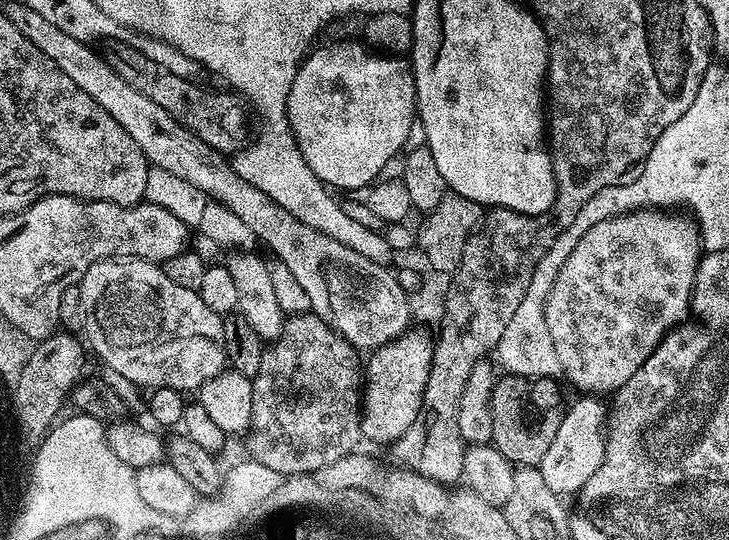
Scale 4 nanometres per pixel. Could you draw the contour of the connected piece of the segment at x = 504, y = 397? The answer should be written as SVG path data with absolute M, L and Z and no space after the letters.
M505 375L503 378L497 379L494 390L492 391L492 444L508 460L512 466L538 466L542 462L542 458L546 458L546 450L550 450L550 446L554 442L554 434L558 434L558 426L562 419L562 404L560 408L560 392L555 388L555 383L541 382L536 378L527 376Z

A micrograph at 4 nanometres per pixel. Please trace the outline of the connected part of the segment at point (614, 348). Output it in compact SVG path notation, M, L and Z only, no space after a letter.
M641 210L639 212L623 212L621 216L611 216L608 220L598 222L586 230L586 234L582 234L582 238L578 238L578 246L574 246L574 250L570 250L570 258L566 258L566 262L562 266L562 270L558 270L558 278L554 278L554 286L550 286L550 294L546 298L544 303L544 313L546 314L546 326L550 332L550 342L554 346L554 354L558 356L558 366L560 367L563 379L568 379L574 387L577 388L577 393L580 394L604 394L600 392L609 392L609 394L615 393L622 385L628 381L632 375L637 372L642 366L642 362L646 362L646 358L650 358L650 354L654 354L654 350L660 347L660 343L663 342L665 336L668 335L672 329L678 327L680 324L685 323L690 316L690 305L692 303L692 288L696 285L696 273L700 270L700 262L702 259L702 245L700 243L700 233L695 225L689 224L674 217L664 216L663 211L660 210Z

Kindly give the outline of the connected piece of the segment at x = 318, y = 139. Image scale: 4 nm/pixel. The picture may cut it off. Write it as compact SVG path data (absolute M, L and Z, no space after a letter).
M340 40L325 48L313 47L301 60L288 95L288 126L292 137L296 139L296 148L306 166L310 166L313 177L317 181L320 179L321 185L329 184L324 185L329 189L367 189L381 175L379 172L396 155L401 155L402 149L409 143L408 135L418 116L416 80L412 76L411 67L405 61L404 64L400 61L403 59L377 54L357 40Z

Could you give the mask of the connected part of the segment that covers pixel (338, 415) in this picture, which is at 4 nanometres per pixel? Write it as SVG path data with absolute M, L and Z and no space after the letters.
M305 314L302 316L288 316L283 323L280 336L274 342L269 343L260 353L260 365L255 376L251 377L252 381L252 422L246 433L248 439L248 448L251 459L256 460L263 466L268 466L270 470L280 472L286 476L298 476L304 473L319 474L323 468L328 468L338 458L349 455L356 443L361 443L362 437L360 432L361 418L361 399L362 399L362 368L356 365L357 353L352 345L346 343L341 336L336 333L330 325L321 320L319 316Z

